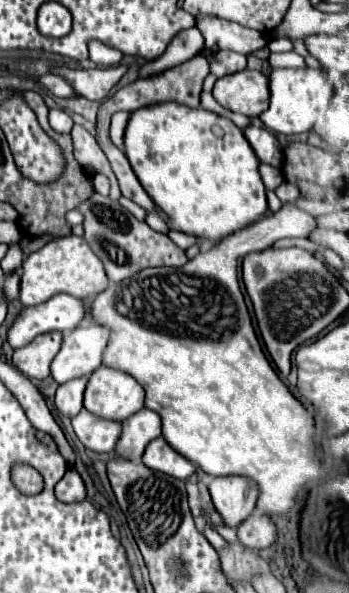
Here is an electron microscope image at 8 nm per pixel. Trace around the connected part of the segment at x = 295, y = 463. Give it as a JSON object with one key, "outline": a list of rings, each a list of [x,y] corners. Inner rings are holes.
{"outline":[[[287,202],[279,212],[223,238],[215,248],[199,252],[185,266],[145,268],[97,294],[91,306],[95,322],[111,328],[103,364],[131,374],[145,388],[145,406],[161,416],[163,438],[169,446],[211,476],[245,476],[257,482],[257,510],[269,518],[289,516],[297,494],[325,478],[327,466],[315,456],[315,418],[279,380],[261,350],[235,276],[235,264],[239,256],[271,248],[281,238],[309,236],[313,230],[315,218]]]}

